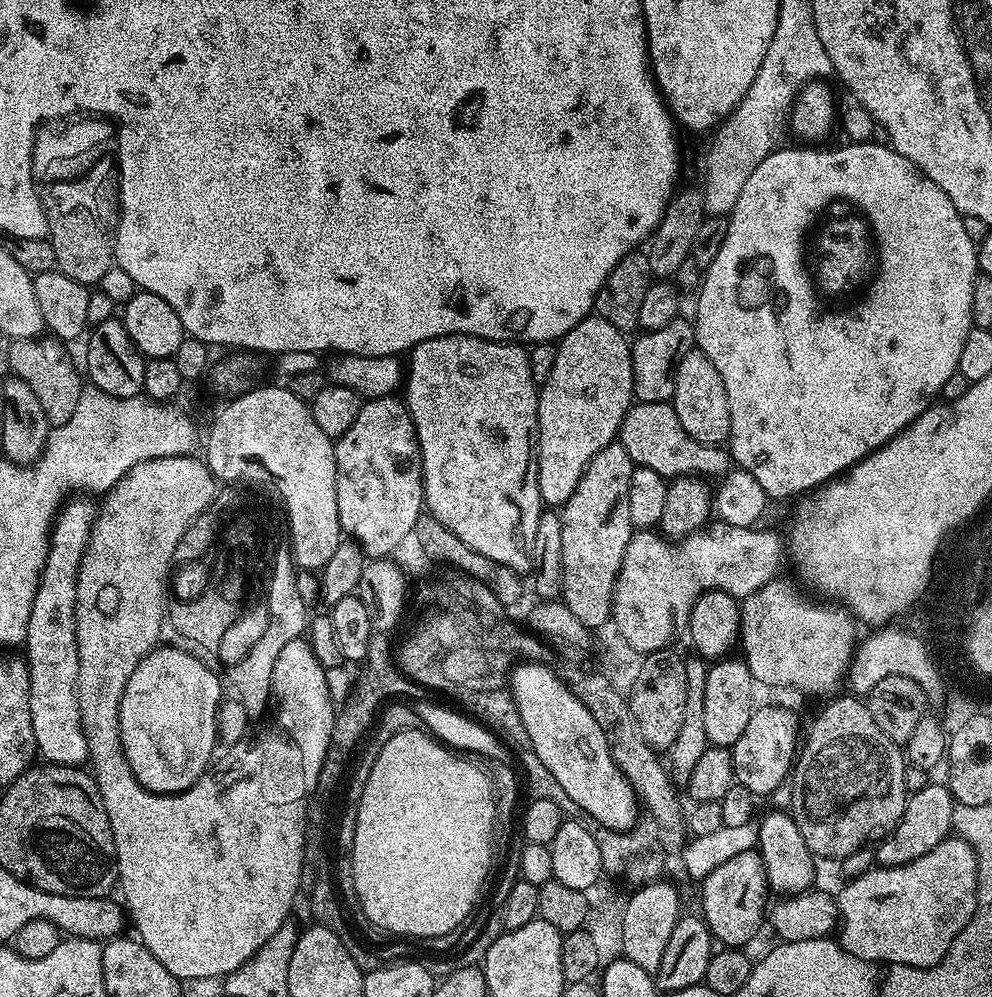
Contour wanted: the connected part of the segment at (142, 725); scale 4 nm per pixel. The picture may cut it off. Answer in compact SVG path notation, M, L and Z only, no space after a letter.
M157 646L139 660L119 704L120 747L139 784L156 795L176 795L200 779L216 747L216 712L222 699L213 669L185 649Z

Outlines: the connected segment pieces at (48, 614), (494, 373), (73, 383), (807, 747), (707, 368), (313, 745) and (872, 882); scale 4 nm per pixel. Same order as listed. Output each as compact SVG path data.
M67 503L61 511L52 531L48 548L48 558L40 575L40 586L34 596L34 606L30 610L26 647L26 663L30 674L30 722L34 722L36 751L49 764L80 766L87 761L88 747L84 738L84 728L80 725L80 707L76 697L78 664L76 654L76 571L80 567L84 547L94 514L88 504Z
M439 336L422 342L413 348L406 360L406 403L408 413L416 427L416 437L420 443L420 458L424 462L424 502L427 511L450 534L458 534L466 546L486 554L494 562L509 568L517 574L531 573L534 568L536 554L536 535L538 534L538 518L542 511L542 501L538 490L538 466L536 465L536 427L538 426L538 385L532 380L528 348L522 344L503 344L497 340L483 340L477 336Z
M29 338L27 340L12 340L10 346L10 369L23 382L34 390L39 405L45 410L45 417L49 425L64 424L74 414L78 406L80 389L82 387L82 372L76 369L74 361L68 357L68 352L63 343L56 338L48 340L36 340L40 338Z
M849 695L832 701L817 714L816 721L808 728L808 737L803 737L790 773L792 821L798 826L798 834L802 834L802 842L806 842L813 856L825 856L831 862L845 860L858 849L875 845L889 836L898 826L910 795L904 772L906 756L901 745L895 744L878 727L878 722L870 718L870 710L863 699Z
M693 350L678 362L672 409L678 414L686 434L703 444L723 445L730 437L730 402L726 398L726 386L722 386L722 374L714 370L714 362L699 350Z
M299 638L281 647L277 661L274 662L272 692L274 700L280 703L278 718L292 724L292 739L298 739L306 754L307 768L319 772L329 759L328 748L333 747L332 731L338 717L328 689L328 673L314 658L314 650L307 639Z
M949 838L906 866L874 866L841 888L835 901L842 919L838 943L845 952L875 964L929 968L942 962L974 914L976 855L964 840Z

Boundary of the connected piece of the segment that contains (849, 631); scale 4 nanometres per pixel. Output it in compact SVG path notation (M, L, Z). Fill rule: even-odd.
M767 584L740 600L738 644L741 649L744 647L742 659L757 685L769 684L772 688L793 688L808 696L824 696L849 675L858 644L857 625L845 611L815 612L787 600L778 585Z

